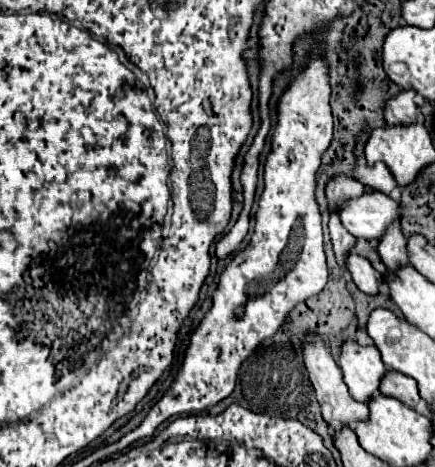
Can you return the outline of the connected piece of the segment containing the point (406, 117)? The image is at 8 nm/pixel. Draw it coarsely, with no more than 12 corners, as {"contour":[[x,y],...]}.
{"contour":[[403,91],[385,107],[387,125],[417,121],[417,93]]}

